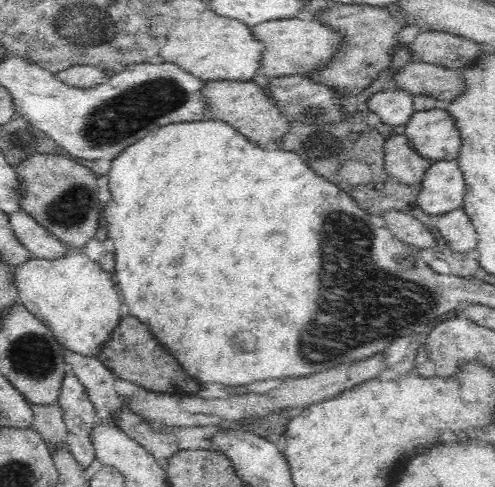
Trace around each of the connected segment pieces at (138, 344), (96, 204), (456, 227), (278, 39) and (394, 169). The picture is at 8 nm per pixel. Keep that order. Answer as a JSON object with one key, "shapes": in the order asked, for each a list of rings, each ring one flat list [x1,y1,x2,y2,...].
{"shapes":[[[121,316,116,328,113,328,113,332,98,350,96,357,120,380,128,380,157,393,197,395,202,389,200,382,190,377,173,356,154,340,148,328,144,328,144,324,140,324,140,320,136,320,134,316,124,316,124,318]],[[34,152,14,166,18,180,20,207,38,221,64,246,78,249,96,236,104,205,98,201,97,176,82,164,64,155]],[[463,207,435,217,438,234,446,240,449,251,468,252,477,248,477,232]],[[297,16,284,18,282,20,269,20,256,24,249,28,254,39,264,43,260,54,260,70,269,77,280,77,288,75,302,75,313,65,327,63,328,58,336,46,340,44,340,35,332,31,330,27,320,23,314,18,304,21]],[[393,135,385,141,384,172,402,185,420,183,433,163,416,154,404,135]]]}

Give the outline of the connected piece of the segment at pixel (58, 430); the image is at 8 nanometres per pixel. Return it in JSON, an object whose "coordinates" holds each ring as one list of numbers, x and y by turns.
{"coordinates":[[57,401,48,405,34,405,35,422,33,428,44,439,50,452,66,447,68,429]]}

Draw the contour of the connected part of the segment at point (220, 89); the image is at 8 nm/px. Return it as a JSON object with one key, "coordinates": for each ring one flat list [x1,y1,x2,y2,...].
{"coordinates":[[250,80,206,81,200,88,200,98,204,101,205,118,220,120,233,128,234,132,261,147,277,143,289,132,287,119,266,89]]}

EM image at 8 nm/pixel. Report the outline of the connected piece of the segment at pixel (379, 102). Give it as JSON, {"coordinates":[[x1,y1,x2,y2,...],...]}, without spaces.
{"coordinates":[[391,86,370,96,366,105,370,112,376,113,384,124,402,126,415,112,413,97,410,93]]}

